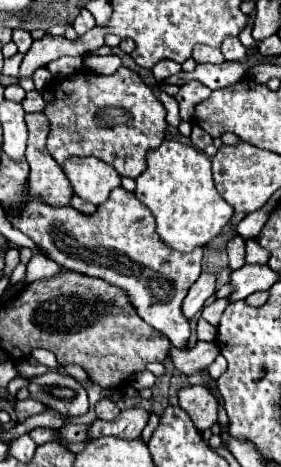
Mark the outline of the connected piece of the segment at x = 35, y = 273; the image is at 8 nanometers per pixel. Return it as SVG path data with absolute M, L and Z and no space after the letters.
M35 253L31 257L31 261L27 263L27 275L25 275L25 283L33 283L37 279L51 279L61 271L61 267L57 263L53 263L51 259L47 259L41 253Z

